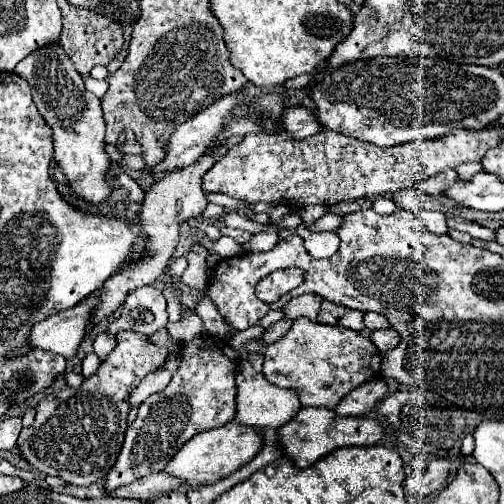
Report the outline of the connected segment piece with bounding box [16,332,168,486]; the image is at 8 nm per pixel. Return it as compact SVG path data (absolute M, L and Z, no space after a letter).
M118 332L118 344L112 350L112 354L100 364L94 376L86 378L78 392L70 386L62 386L50 394L46 394L38 406L36 406L36 420L32 426L22 428L20 438L18 438L18 452L20 456L38 472L44 472L48 476L60 476L68 484L76 486L86 486L92 482L100 482L106 478L108 470L114 466L122 442L124 442L124 432L126 432L126 418L128 418L128 396L132 388L148 374L158 370L166 356L168 350L156 344L150 344L146 336L136 336L134 332Z

